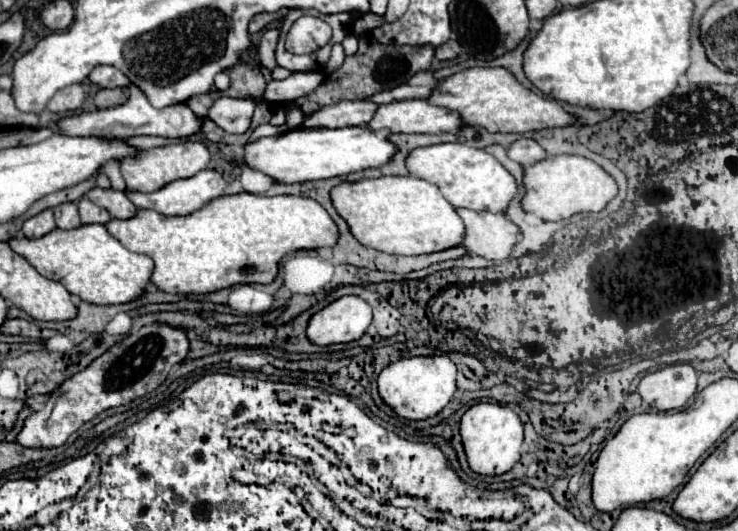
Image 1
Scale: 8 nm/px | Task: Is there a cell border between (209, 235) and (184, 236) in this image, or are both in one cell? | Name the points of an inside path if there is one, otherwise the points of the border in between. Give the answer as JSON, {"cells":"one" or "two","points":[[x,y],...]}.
{"cells":"one","points":[[196,234]]}

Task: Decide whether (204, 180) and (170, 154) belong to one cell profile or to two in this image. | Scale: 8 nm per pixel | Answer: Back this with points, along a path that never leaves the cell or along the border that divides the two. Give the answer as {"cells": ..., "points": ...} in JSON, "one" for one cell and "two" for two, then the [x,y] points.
{"cells":"two","points":[[128,189],[143,193],[158,191],[167,183],[175,181],[175,179],[189,178],[191,175],[196,175],[199,171],[208,168]]}

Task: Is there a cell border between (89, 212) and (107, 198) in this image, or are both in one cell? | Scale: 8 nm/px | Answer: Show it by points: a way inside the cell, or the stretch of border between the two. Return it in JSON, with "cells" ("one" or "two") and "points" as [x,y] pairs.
{"cells":"two","points":[[85,196],[87,199],[89,199],[89,201],[92,201],[93,203],[96,203],[99,207],[104,207],[107,211],[109,211],[112,218]]}

